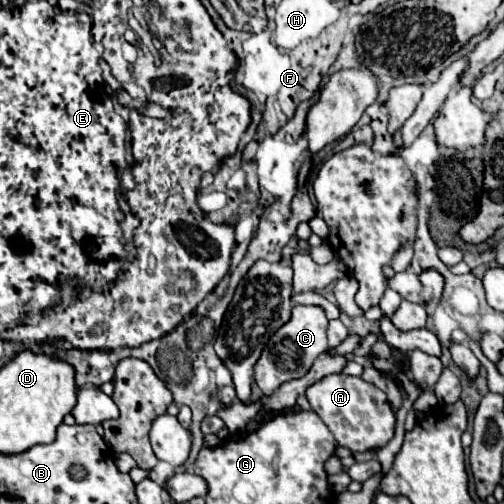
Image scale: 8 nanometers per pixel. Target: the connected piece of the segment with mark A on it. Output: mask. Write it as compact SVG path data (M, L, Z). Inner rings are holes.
M330 374L314 382L312 386L308 386L306 398L312 410L322 418L322 422L336 436L338 446L346 446L352 452L364 452L364 450L386 446L394 436L396 416L388 404L388 398L384 396L384 392L364 382L362 378Z

